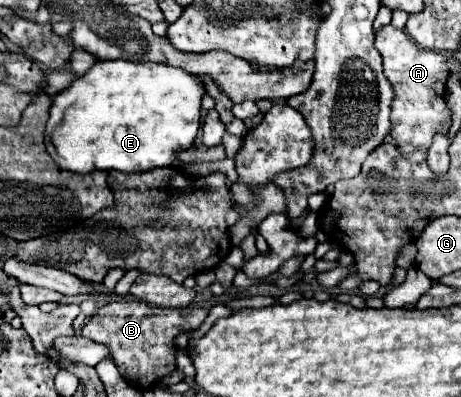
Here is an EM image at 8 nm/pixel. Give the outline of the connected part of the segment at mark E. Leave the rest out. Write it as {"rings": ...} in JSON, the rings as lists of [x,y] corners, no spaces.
{"rings":[[[96,61],[82,77],[76,77],[70,87],[62,89],[52,99],[50,113],[62,111],[62,121],[54,127],[50,141],[56,149],[56,163],[60,169],[74,173],[92,171],[120,171],[144,173],[156,167],[174,163],[174,153],[194,145],[200,129],[200,97],[204,85],[182,69],[162,63],[140,61]]]}

